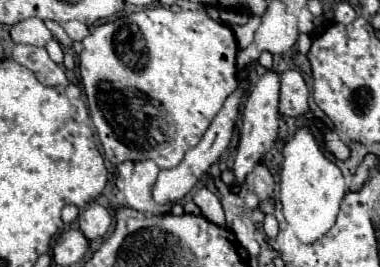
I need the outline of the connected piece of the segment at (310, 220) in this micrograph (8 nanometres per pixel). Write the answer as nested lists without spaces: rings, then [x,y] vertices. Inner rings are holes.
[[[299,130],[283,150],[283,170],[281,170],[281,192],[279,200],[283,204],[283,214],[287,224],[293,228],[295,236],[303,244],[313,244],[325,236],[339,212],[339,204],[347,194],[347,184],[341,170],[323,156],[317,142],[309,130]]]

